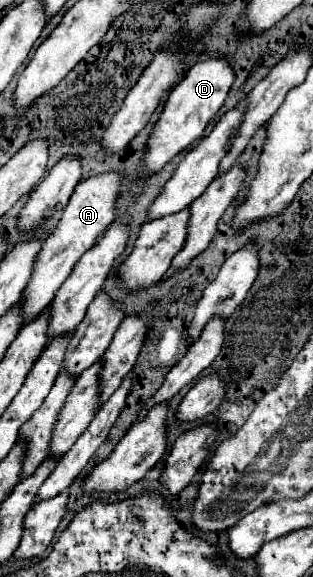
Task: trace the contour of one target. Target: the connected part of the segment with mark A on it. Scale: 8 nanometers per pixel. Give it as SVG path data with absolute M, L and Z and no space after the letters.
M103 173L97 177L85 179L75 187L75 193L71 195L71 201L67 203L67 209L63 211L63 217L61 217L57 229L43 241L43 247L35 257L31 279L21 293L19 307L23 313L25 325L29 321L33 321L35 317L39 317L47 309L47 305L55 297L55 291L69 277L69 273L71 273L73 265L79 261L79 257L95 245L97 237L115 219L115 199L119 195L119 181L121 181L121 177L117 173Z

